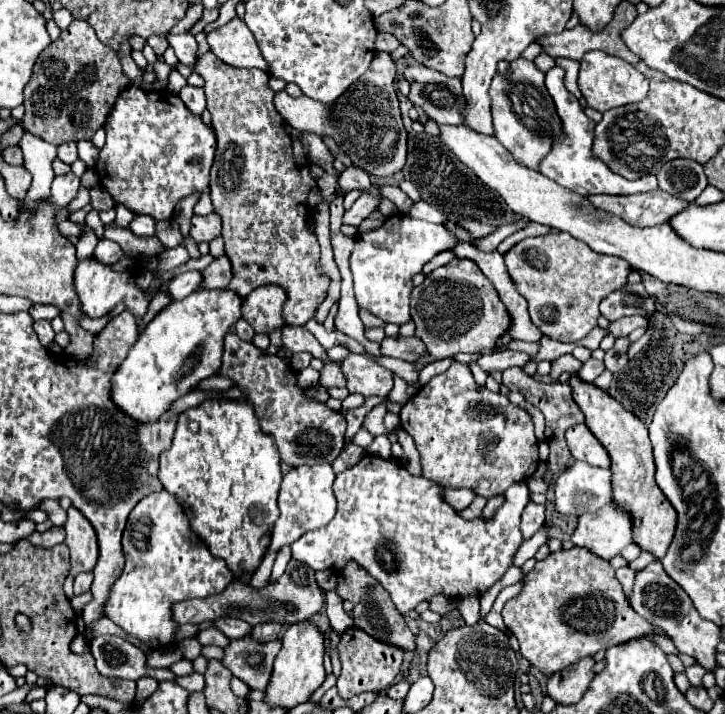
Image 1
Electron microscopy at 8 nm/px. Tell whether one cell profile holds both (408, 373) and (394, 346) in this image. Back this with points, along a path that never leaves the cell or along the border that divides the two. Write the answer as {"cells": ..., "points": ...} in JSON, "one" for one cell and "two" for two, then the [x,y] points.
{"cells":"two","points":[[381,356],[403,359],[404,361],[409,361],[413,363]]}

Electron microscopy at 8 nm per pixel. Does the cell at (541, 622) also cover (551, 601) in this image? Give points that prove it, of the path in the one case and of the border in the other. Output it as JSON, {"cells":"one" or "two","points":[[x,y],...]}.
{"cells":"one","points":[[545,611]]}

